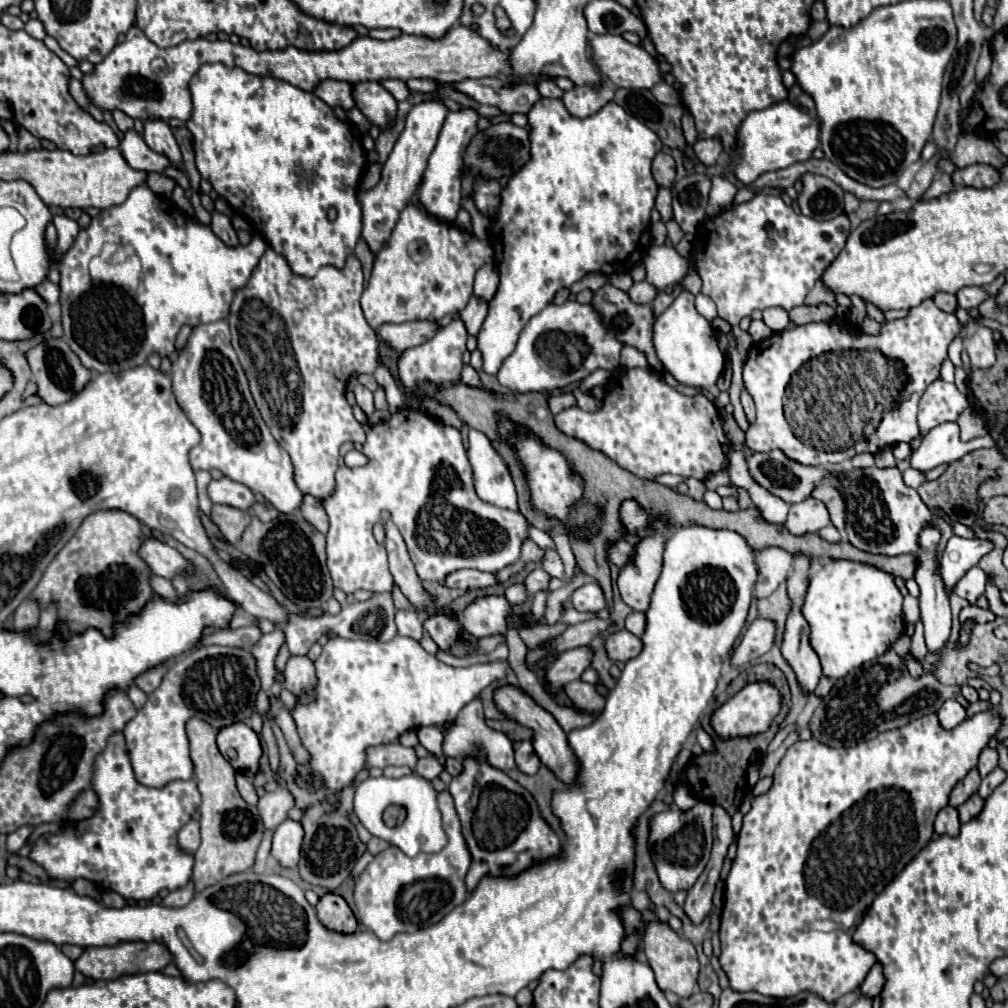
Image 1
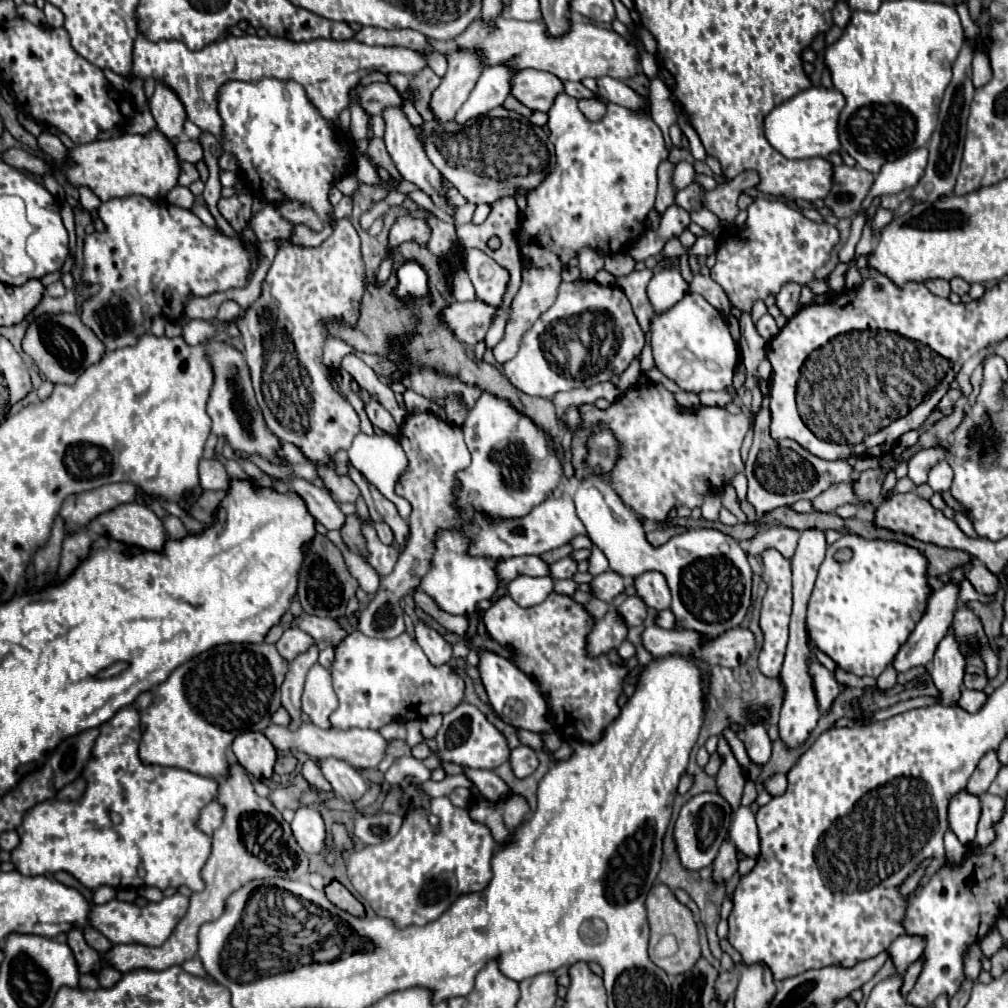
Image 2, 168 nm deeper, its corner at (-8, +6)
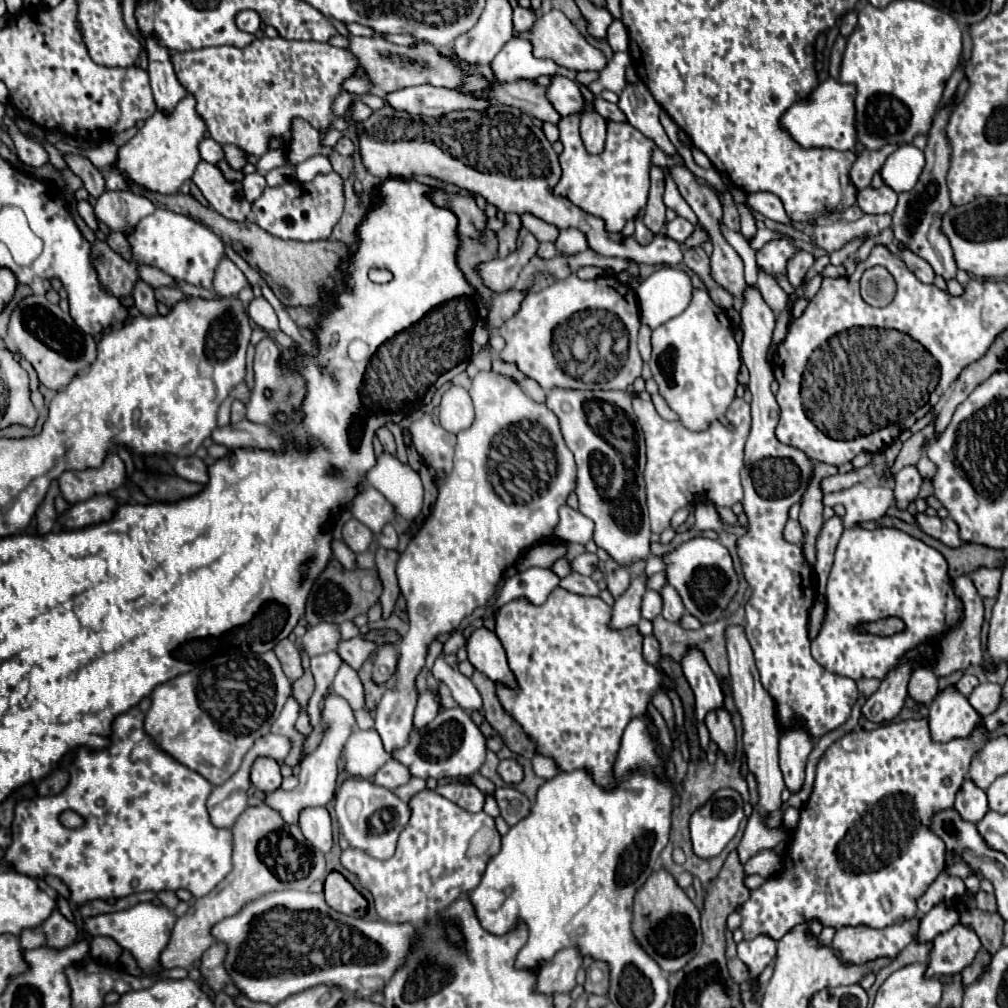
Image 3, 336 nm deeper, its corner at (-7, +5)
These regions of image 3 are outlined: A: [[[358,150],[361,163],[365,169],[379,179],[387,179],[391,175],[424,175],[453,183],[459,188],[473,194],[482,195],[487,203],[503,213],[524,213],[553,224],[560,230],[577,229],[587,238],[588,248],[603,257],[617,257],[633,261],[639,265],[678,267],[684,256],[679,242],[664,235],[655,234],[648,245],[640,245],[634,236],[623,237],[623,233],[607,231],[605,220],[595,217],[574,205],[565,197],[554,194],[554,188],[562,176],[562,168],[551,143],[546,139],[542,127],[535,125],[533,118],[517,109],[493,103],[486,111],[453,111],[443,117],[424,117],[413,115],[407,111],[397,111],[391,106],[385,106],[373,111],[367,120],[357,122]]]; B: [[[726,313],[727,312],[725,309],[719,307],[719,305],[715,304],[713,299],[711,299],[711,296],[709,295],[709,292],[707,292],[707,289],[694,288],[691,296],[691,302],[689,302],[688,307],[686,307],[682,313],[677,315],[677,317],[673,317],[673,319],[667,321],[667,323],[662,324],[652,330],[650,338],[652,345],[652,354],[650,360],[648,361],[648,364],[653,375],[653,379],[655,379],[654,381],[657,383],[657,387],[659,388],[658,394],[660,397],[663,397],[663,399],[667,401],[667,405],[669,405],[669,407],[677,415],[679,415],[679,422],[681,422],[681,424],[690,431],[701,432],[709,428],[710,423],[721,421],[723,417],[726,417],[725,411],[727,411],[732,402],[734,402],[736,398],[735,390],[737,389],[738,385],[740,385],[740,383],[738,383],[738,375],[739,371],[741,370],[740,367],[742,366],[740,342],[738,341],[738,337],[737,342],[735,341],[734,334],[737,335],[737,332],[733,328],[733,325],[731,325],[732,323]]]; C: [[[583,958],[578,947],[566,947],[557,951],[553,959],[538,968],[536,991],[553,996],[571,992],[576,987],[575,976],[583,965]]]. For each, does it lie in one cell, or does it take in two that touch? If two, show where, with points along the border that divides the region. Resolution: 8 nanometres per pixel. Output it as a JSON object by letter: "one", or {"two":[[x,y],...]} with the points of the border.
{"A":"one","B":"one","C":"one"}

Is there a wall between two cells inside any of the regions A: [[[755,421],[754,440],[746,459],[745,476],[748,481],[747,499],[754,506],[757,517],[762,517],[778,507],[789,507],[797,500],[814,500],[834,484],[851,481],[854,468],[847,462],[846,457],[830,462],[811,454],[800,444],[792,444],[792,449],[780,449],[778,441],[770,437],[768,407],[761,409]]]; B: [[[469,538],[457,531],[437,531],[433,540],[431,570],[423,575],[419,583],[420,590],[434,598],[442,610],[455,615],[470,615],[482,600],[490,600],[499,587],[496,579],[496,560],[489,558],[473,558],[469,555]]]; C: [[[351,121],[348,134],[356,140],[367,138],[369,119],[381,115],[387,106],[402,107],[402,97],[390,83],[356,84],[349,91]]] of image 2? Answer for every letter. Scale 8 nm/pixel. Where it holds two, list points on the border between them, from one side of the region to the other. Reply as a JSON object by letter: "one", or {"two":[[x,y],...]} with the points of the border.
{"A":"one","B":"one","C":{"two":[[351,103],[356,102],[360,110],[370,117]]}}

